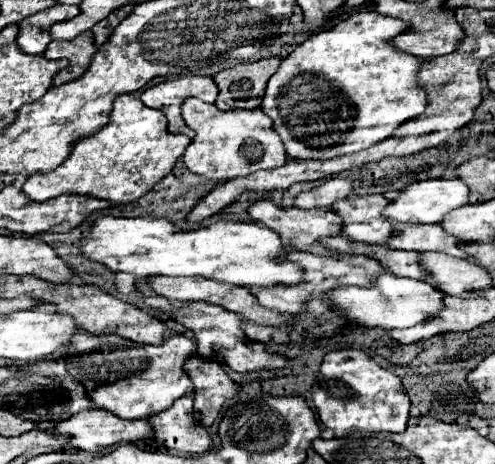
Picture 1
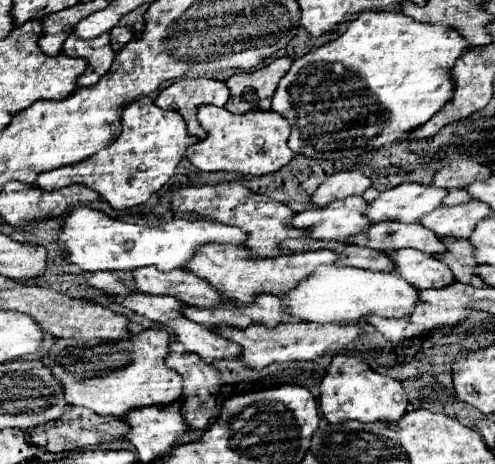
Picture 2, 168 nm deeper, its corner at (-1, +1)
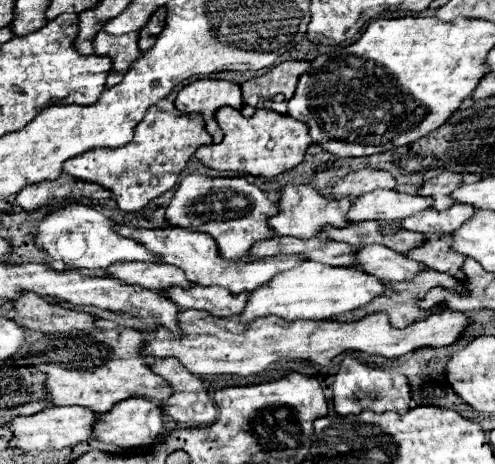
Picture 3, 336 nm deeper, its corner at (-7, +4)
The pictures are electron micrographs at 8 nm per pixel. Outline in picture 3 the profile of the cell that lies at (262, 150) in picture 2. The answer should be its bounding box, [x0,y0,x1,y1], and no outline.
[196,108,312,178]

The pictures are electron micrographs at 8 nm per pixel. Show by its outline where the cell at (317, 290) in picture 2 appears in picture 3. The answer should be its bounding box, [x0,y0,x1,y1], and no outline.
[240,260,388,322]

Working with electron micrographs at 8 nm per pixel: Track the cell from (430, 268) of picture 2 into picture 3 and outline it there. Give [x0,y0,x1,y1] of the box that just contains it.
[356,244,424,282]

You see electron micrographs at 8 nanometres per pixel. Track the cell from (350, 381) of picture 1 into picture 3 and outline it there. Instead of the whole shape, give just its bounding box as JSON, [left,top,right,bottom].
[332,358,410,416]

